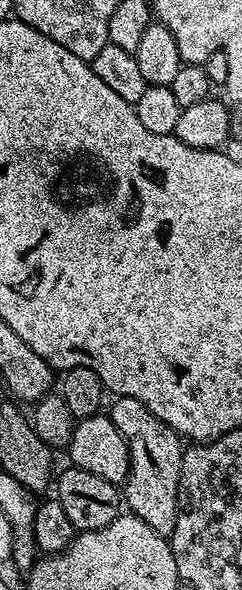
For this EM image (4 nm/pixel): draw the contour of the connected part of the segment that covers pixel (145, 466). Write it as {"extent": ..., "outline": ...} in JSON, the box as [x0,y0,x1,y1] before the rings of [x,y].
{"extent":[108,396,184,538],"outline":[[[115,396],[114,402],[108,405],[108,416],[112,423],[124,435],[130,452],[130,474],[124,482],[124,505],[134,516],[144,519],[152,531],[161,537],[169,538],[176,527],[178,514],[178,488],[184,452],[183,438],[178,436],[168,423],[156,419],[140,399],[128,399]]]}

